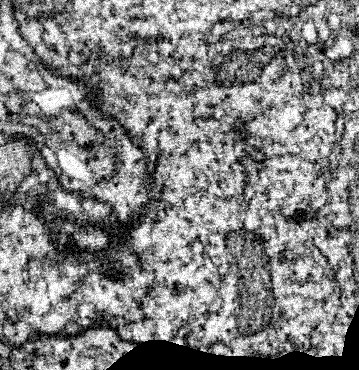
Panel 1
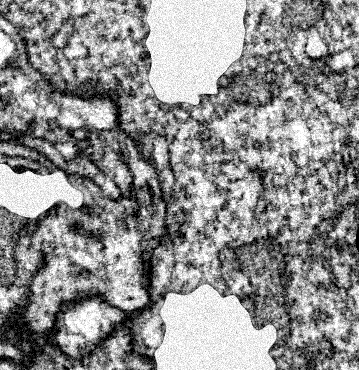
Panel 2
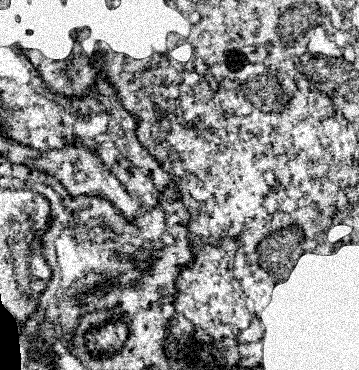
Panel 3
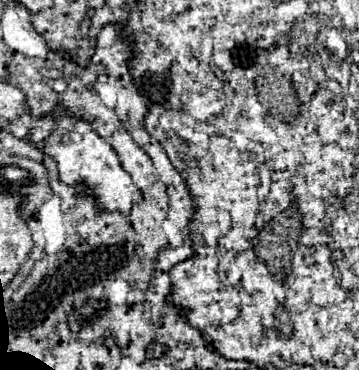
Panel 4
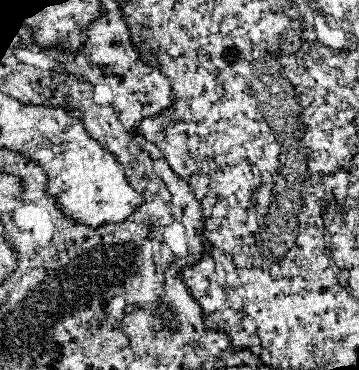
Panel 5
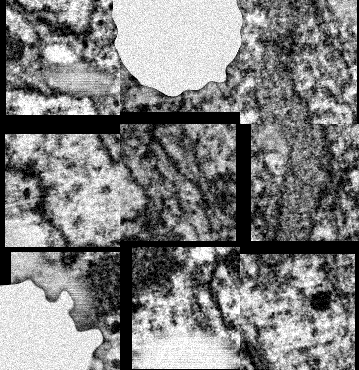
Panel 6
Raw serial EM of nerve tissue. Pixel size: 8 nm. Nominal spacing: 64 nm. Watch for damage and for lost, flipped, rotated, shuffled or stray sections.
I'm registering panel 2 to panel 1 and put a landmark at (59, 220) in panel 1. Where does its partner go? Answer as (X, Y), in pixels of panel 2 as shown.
(69, 246)

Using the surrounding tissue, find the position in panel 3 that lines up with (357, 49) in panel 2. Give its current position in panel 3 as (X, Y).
(358, 45)

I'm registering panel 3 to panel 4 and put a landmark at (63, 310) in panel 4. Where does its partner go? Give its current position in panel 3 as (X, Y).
(82, 333)

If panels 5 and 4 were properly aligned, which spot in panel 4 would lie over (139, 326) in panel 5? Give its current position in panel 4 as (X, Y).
(140, 324)

